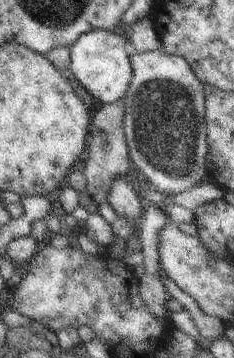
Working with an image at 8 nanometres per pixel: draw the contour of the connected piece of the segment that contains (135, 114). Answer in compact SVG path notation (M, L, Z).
M163 50L132 52L130 51L130 60L132 64L132 80L124 97L125 117L124 117L124 132L127 145L129 146L129 155L133 166L141 172L153 183L160 191L167 193L170 197L191 190L196 184L203 181L205 176L209 175L209 169L206 166L206 158L208 156L207 128L205 126L205 96L203 84L195 77L193 70L187 64L187 60L183 56L167 54Z

